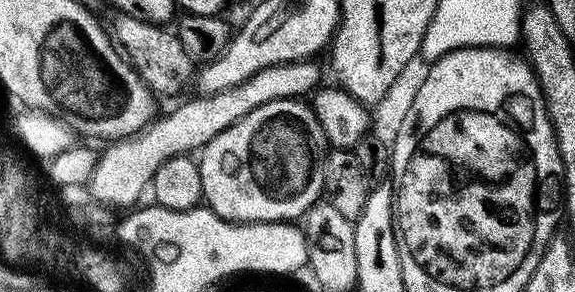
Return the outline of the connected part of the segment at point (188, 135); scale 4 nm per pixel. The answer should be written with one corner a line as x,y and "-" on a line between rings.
303,60
269,66
235,86
224,88
222,92
198,94
187,102
180,103
171,114
151,121
139,134
109,143
105,147
106,151
97,155
97,162
88,183
89,190
101,204
109,204
114,208
133,207
145,190
147,193
160,164
164,164
169,158
190,156
201,151
214,137
261,105
270,101
301,99
304,96
302,94
313,91
320,82
316,63
314,60

